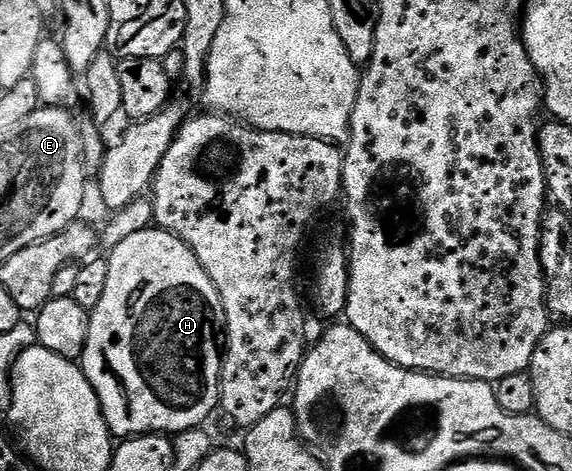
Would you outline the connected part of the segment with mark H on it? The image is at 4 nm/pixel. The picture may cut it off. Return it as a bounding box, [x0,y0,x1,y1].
[80,229,226,440]

